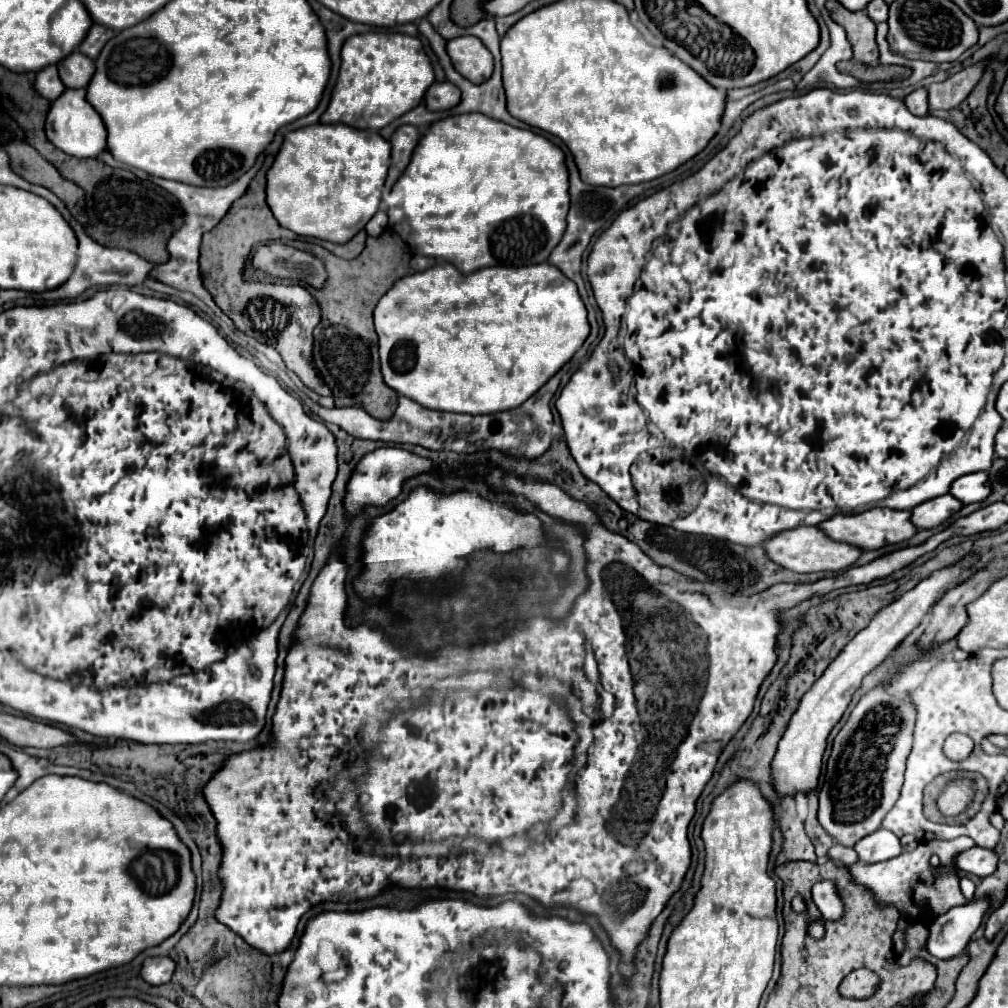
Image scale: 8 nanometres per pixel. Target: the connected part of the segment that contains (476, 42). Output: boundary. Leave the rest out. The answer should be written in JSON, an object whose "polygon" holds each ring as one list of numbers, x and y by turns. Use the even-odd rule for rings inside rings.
{"polygon":[[464,35,450,39,446,51,450,55,454,69,472,83,482,83,482,79,490,77,494,61,490,51,486,51,484,43,478,37]]}

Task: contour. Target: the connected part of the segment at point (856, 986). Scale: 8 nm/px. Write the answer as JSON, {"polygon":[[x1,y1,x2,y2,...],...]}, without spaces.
{"polygon":[[856,969,850,975,844,977,840,985,840,993,850,999,866,999,874,995,874,989,878,989,878,975,868,969]]}

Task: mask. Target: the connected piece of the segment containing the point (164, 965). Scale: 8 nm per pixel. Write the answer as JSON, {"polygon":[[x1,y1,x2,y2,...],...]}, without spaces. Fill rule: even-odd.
{"polygon":[[160,955,160,957,148,957,144,959,142,963,142,969,140,969,140,975,146,983,150,985,164,985,170,981,172,973,176,969,176,963,166,957,166,955]]}

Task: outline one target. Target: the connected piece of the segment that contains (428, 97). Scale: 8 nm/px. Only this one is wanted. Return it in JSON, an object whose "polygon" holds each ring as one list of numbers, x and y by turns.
{"polygon":[[444,81,444,83,434,83,426,95,424,95,424,105,430,111,442,111,442,109,450,109,458,103,460,99,460,91,454,83]]}

